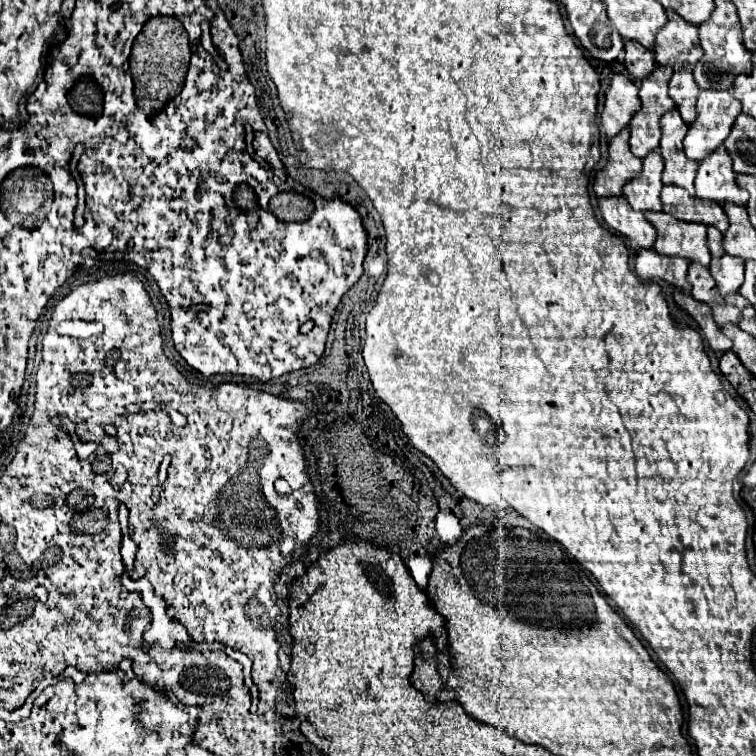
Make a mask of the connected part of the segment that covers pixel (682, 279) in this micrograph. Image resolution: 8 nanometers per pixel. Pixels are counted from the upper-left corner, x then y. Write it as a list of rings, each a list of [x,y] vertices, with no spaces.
[[[640,248],[634,262],[634,272],[644,280],[662,278],[670,284],[680,286],[684,292],[690,290],[690,282],[686,278],[684,268],[674,268],[672,258],[664,258],[662,254],[656,254],[656,250],[644,250]]]

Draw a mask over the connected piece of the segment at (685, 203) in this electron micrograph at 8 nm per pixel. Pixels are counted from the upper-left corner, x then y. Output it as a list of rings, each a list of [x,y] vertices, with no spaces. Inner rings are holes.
[[[664,186],[660,198],[662,198],[662,210],[672,214],[678,220],[712,224],[722,234],[724,230],[728,230],[728,216],[724,214],[718,202],[706,202],[700,198],[692,198],[680,186]]]

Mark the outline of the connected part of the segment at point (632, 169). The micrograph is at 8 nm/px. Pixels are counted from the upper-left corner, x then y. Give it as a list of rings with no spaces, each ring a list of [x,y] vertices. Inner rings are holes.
[[[622,128],[608,142],[608,162],[594,176],[594,192],[598,196],[620,196],[624,180],[628,182],[628,178],[634,178],[640,172],[642,160],[630,152],[628,138],[628,128]]]

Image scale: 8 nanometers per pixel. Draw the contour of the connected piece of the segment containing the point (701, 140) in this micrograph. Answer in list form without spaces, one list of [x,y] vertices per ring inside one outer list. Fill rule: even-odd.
[[[700,90],[696,112],[698,116],[684,138],[684,152],[700,162],[724,142],[742,106],[730,90]]]

